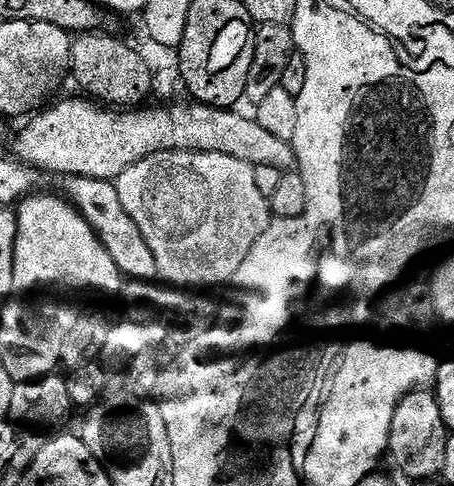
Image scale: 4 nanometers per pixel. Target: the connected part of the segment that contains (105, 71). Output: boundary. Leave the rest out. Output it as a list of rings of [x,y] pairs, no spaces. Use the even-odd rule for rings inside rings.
[[[105,30],[83,32],[73,40],[69,67],[72,79],[77,79],[78,86],[85,91],[82,93],[111,106],[144,105],[153,88],[153,72],[148,62],[127,41],[108,36]]]

